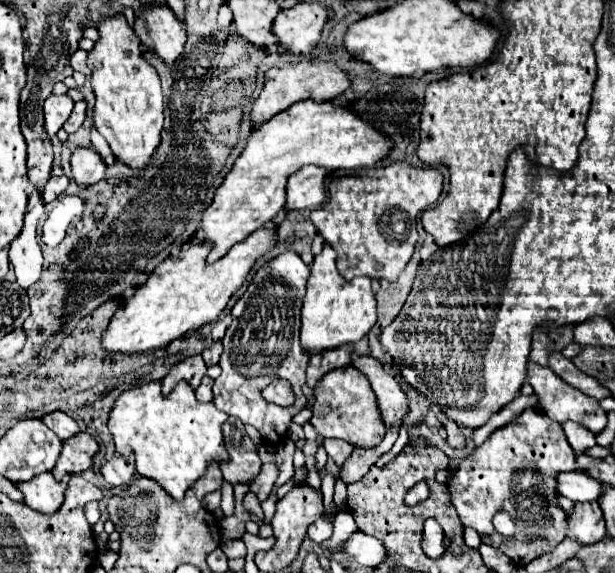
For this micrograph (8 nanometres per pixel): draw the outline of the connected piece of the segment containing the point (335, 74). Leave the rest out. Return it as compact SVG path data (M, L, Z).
M299 62L299 64L279 64L267 70L265 74L265 88L259 94L259 98L253 104L251 118L259 126L273 118L275 114L287 110L291 104L301 100L313 100L313 102L331 102L341 92L345 92L351 86L349 74L335 66L335 64L311 64L311 62Z

